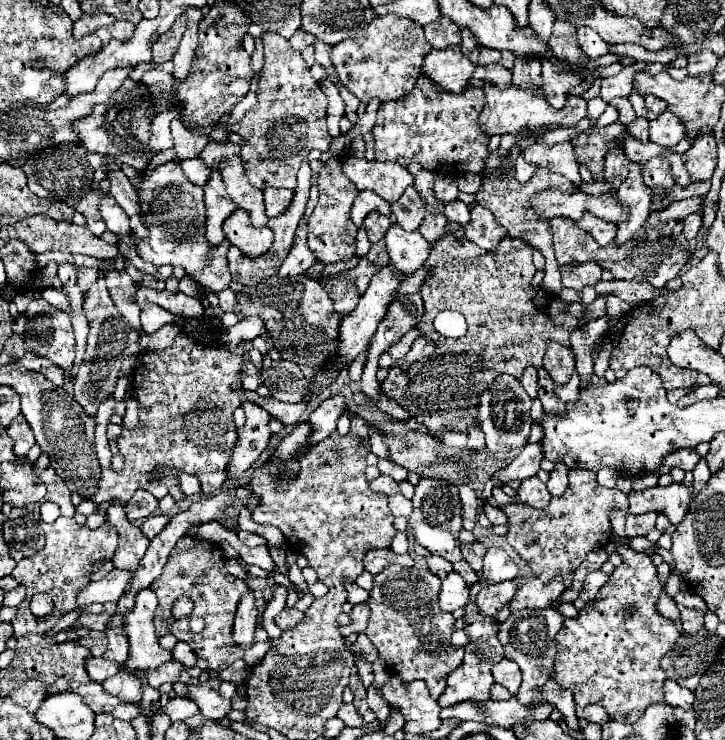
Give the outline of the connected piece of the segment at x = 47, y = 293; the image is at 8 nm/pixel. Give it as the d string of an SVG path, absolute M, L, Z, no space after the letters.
M53 286L43 288L43 290L41 290L41 298L47 300L51 306L61 308L61 310L65 310L65 312L71 314L71 308L69 308L69 302L67 302L67 296L65 296L63 292L59 292L57 288L53 288Z

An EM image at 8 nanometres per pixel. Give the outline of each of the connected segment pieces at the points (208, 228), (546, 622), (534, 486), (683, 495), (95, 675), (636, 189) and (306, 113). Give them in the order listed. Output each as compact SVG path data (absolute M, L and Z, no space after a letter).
M211 170L211 178L205 184L205 208L207 208L207 222L205 222L205 238L211 246L219 246L225 240L221 224L227 216L237 210L237 204L229 198L221 176L217 170Z
M541 608L541 610L517 610L511 612L505 622L499 624L499 642L503 644L505 658L519 664L523 682L515 698L523 706L533 706L537 702L545 702L541 696L541 686L549 682L555 674L555 658L557 658L557 640L555 634L561 628L565 616L555 608Z
M533 476L533 478L521 480L521 486L517 490L517 500L525 502L531 508L545 510L545 506L549 506L551 494L549 494L547 486L537 476Z
M669 484L669 486L653 486L643 492L629 494L629 514L643 514L643 512L657 512L665 514L671 524L679 524L689 510L693 486L685 484Z
M89 656L89 658L85 658L85 670L87 670L87 674L89 674L89 678L93 682L101 684L105 678L117 674L119 666L109 662L109 660L105 660L105 658L93 658L93 656Z
M625 180L619 190L617 196L621 198L621 202L629 202L631 204L631 218L629 222L621 222L621 226L617 226L617 244L627 242L647 220L649 216L649 208L651 208L651 188L645 186L643 180Z
M264 32L261 39L264 48L264 66L261 80L259 80L259 90L257 90L257 104L235 126L231 126L231 130L247 138L247 144L241 146L241 154L243 154L245 174L255 188L263 190L267 186L275 186L275 188L293 190L299 164L307 158L307 154L313 148L327 150L333 140L327 130L327 120L325 120L327 118L327 96L323 94L321 86L313 80L309 66L305 64L301 52L293 49L288 40L274 32Z

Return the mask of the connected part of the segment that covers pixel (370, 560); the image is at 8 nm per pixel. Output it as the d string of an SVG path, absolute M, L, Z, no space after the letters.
M385 548L385 550L369 550L369 554L365 554L365 570L371 574L379 574L381 570L385 570L391 564L401 564L405 568L413 566L413 558L409 554L395 554L393 550Z

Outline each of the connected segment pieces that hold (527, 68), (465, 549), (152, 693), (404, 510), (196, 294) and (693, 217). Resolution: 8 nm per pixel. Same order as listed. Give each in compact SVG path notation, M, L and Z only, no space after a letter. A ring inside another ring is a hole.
M515 58L513 66L513 84L515 86L541 86L541 62L539 58Z
M481 542L475 544L461 544L461 552L463 558L469 562L469 566L475 570L477 576L481 576L481 568L483 568L483 556L485 556L485 546Z
M143 684L143 700L141 700L141 706L145 708L145 716L147 718L151 718L151 710L149 710L149 706L151 706L151 702L155 702L155 700L159 700L159 690L155 690L155 688L151 688L151 686L145 686Z
M400 493L389 496L388 505L394 517L403 516L405 518L409 518L413 511L411 500L405 500L405 498L403 498L403 495ZM397 502L399 502L399 504L397 504Z
M185 274L181 280L179 280L179 290L185 294L185 296L191 296L191 298L203 298L203 286L195 280L195 276L191 274Z
M699 212L689 214L689 216L683 220L683 236L685 236L687 240L693 240L693 238L697 236L699 228L701 228L701 214L699 214Z

